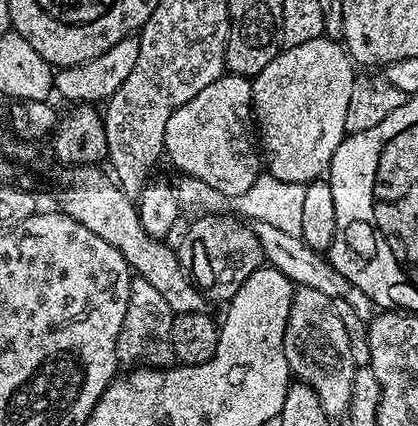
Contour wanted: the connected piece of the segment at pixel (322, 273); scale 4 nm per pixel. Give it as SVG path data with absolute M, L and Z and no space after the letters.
M258 220L252 222L251 228L256 238L259 239L260 246L263 247L265 259L270 268L279 270L296 286L311 287L327 295L328 298L351 303L351 308L361 317L369 319L374 316L375 306L371 298L363 291L359 291L359 287L355 287L345 275L340 275L339 271L335 271L333 265L318 250L306 244L301 237L287 235L279 227Z

